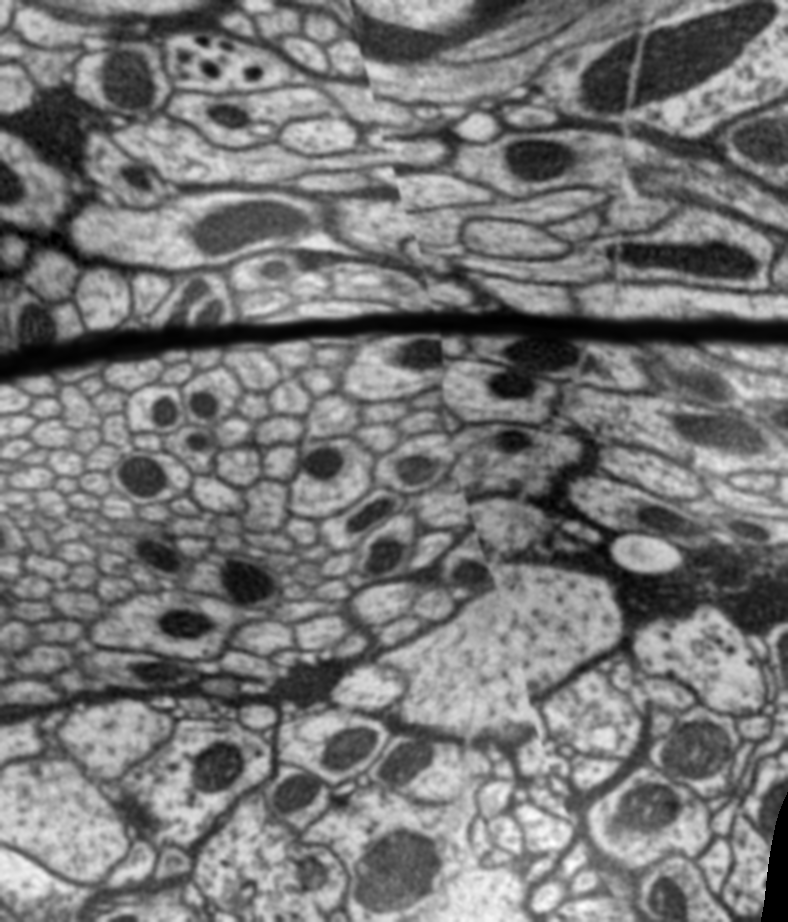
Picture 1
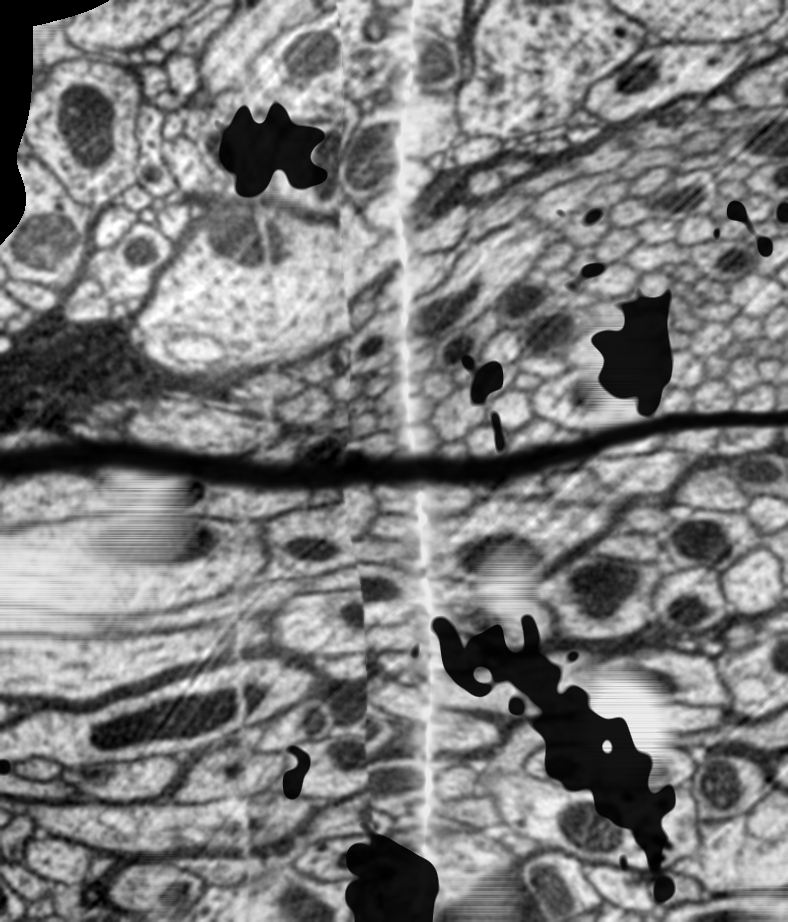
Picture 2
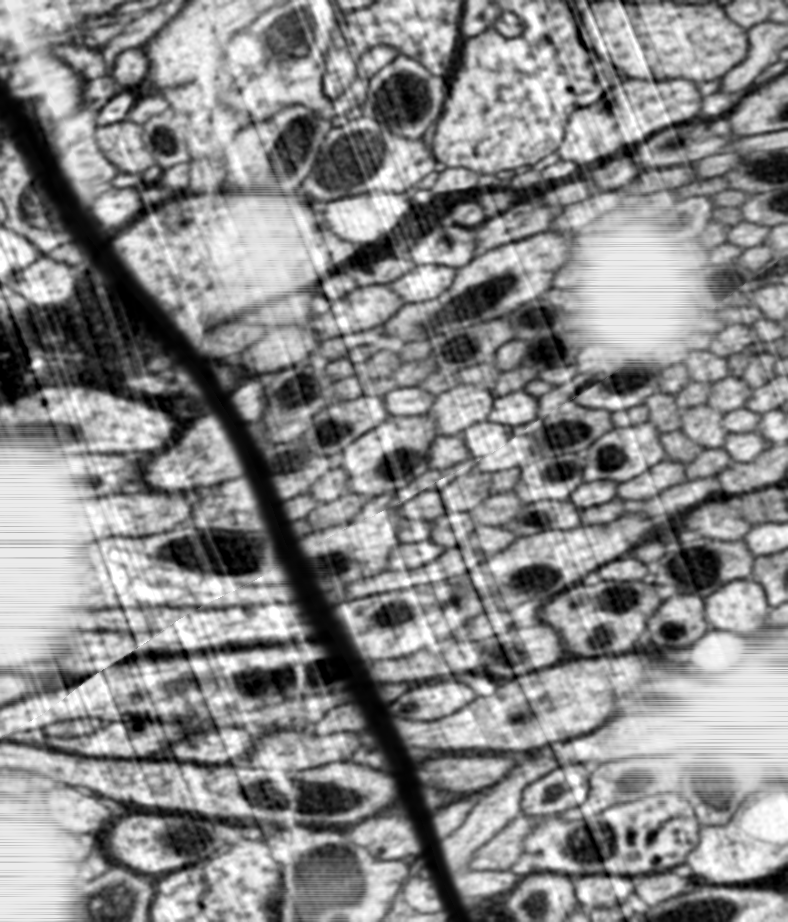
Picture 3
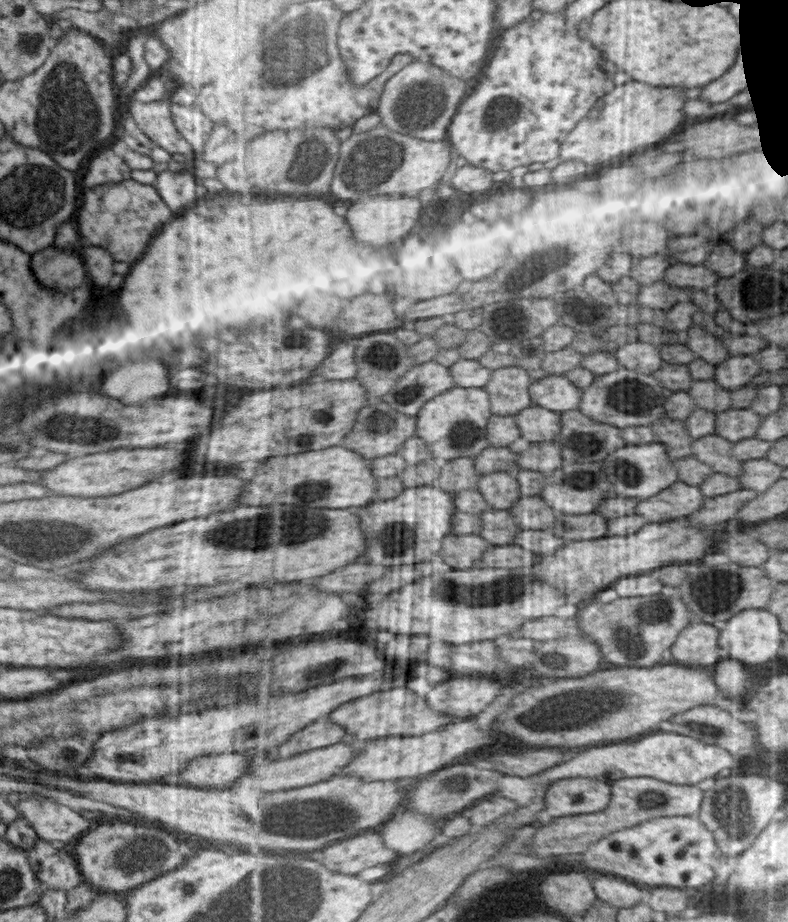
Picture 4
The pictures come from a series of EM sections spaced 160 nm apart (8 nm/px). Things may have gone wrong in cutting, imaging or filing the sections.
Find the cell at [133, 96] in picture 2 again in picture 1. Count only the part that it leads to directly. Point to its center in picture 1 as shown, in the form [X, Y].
[643, 818]

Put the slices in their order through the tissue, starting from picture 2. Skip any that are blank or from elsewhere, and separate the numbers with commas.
2, 3, 4, 1

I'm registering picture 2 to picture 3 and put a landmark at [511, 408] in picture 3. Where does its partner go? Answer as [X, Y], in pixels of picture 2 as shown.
[520, 402]

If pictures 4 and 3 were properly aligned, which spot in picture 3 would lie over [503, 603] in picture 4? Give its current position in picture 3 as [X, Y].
[476, 603]

